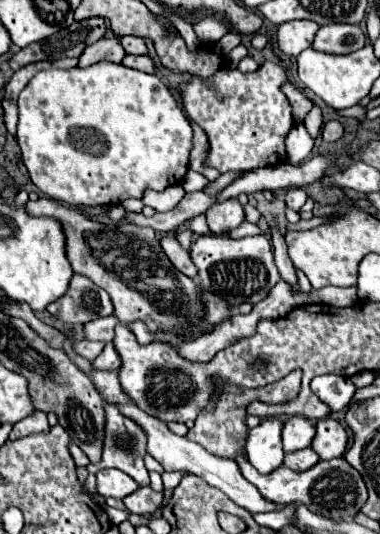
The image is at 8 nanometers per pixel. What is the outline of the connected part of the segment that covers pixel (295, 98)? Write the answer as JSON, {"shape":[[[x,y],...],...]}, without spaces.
{"shape":[[[285,81],[283,85],[283,93],[287,95],[291,107],[293,107],[293,117],[297,123],[303,123],[303,119],[307,117],[307,113],[311,111],[313,103],[309,101],[309,97],[305,97],[303,93],[299,93],[299,89],[291,83],[291,81]]]}

